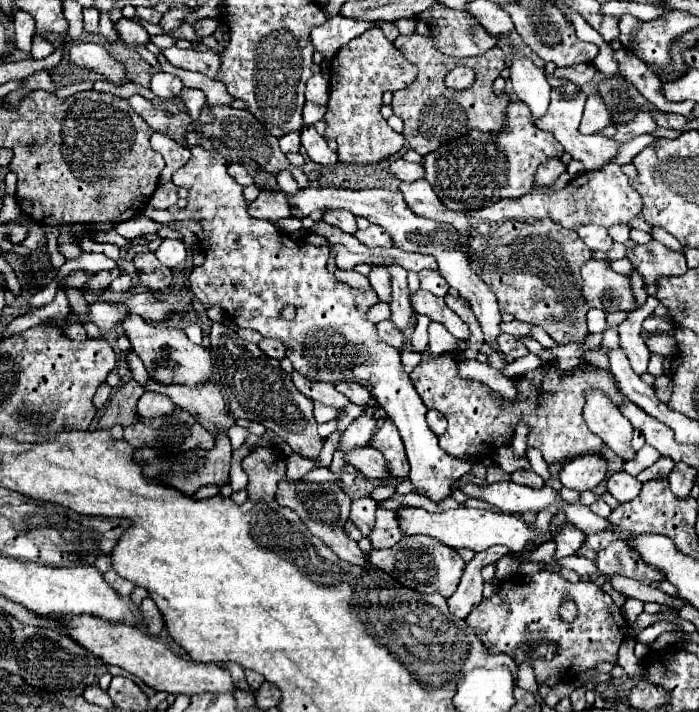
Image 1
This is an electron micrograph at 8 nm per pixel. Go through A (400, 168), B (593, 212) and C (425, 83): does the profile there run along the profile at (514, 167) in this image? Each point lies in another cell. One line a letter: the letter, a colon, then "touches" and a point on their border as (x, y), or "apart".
A: touches (424, 169)
B: touches (500, 200)
C: touches (474, 130)

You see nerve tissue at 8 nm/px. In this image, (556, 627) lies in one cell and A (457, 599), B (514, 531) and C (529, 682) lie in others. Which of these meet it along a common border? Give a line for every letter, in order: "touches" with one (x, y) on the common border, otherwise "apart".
A: touches (474, 607)
B: apart
C: touches (533, 670)

